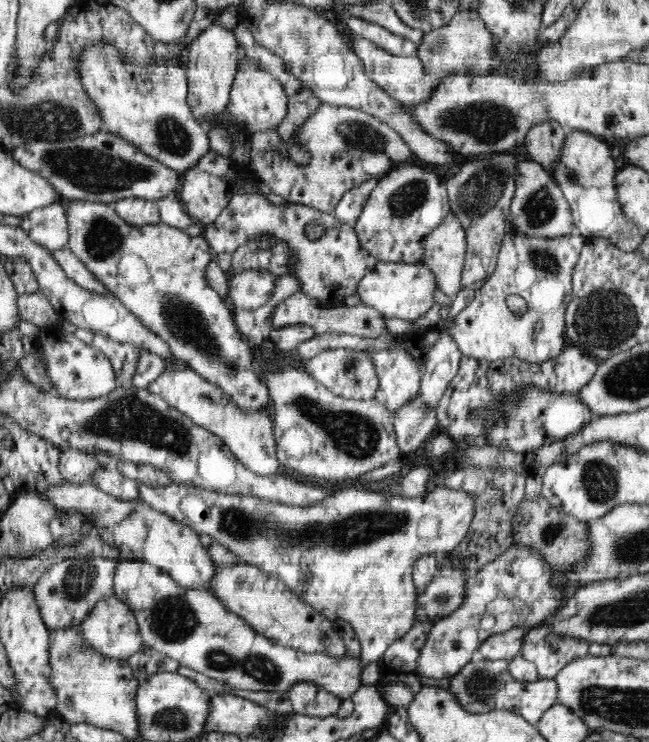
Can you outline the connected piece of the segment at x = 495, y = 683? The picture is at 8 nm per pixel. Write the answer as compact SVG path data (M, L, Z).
M485 658L484 660L479 660L477 662L470 661L468 663L469 664L463 667L460 672L446 681L446 688L452 691L452 693L458 697L458 701L461 702L462 706L472 711L472 713L485 713L492 709L514 711L514 713L518 713L518 715L524 717L526 721L536 726L546 710L557 703L558 688L556 679L539 679L537 682L520 683L510 675L507 660L489 660Z

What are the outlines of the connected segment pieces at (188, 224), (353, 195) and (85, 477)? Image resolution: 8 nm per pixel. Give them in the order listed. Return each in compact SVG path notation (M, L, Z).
M176 196L160 198L155 204L159 207L162 223L180 229L190 236L198 236L204 232L201 222L186 212Z
M372 178L348 190L334 210L336 218L343 223L354 226L358 215L366 206L367 199L377 186L377 181L378 179Z
M78 449L60 452L58 470L64 479L74 483L91 482L92 474L99 467L94 455Z

